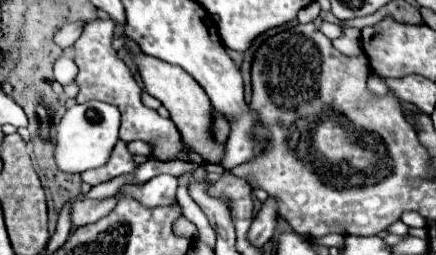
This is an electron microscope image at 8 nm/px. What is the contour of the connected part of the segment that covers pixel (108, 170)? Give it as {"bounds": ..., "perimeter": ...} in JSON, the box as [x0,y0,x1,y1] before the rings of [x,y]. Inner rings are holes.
{"bounds":[81,141,135,185],"perimeter":[[[117,141],[117,145],[113,147],[113,151],[109,155],[109,161],[97,169],[89,169],[89,171],[81,173],[81,179],[89,181],[91,185],[99,185],[99,183],[109,181],[117,175],[131,173],[133,169],[135,169],[135,163],[131,159],[131,153],[125,147],[125,141]]]}

